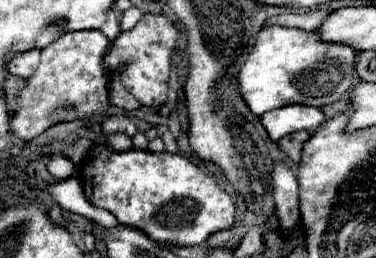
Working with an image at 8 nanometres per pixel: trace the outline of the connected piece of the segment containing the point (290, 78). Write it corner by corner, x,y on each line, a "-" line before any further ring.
267,26
257,34
253,52
237,72
237,92
255,116
287,104
327,106
337,102
353,82
355,50
341,44
325,44
315,32
301,28

